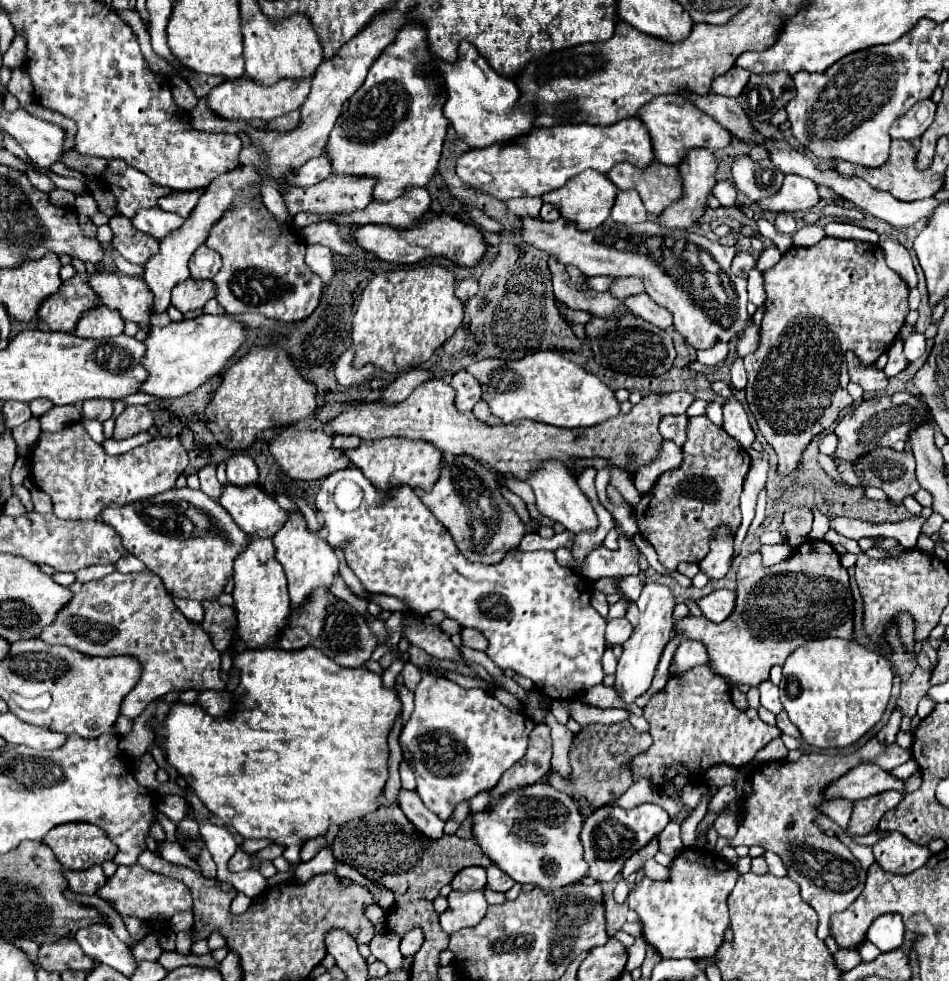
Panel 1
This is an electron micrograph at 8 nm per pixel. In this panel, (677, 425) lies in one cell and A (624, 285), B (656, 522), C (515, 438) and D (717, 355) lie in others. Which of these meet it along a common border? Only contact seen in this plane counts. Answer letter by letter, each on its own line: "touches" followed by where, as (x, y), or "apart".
A: apart
B: touches (685, 433)
C: touches (661, 419)
D: apart

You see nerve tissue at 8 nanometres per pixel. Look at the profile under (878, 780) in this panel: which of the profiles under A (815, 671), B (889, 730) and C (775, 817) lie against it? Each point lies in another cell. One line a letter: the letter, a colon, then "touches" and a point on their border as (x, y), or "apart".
A: apart
B: apart
C: touches (853, 768)

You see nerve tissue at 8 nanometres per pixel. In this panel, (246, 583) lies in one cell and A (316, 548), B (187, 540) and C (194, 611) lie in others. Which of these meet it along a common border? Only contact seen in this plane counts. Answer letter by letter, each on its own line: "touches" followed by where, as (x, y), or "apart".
A: touches (283, 570)
B: touches (237, 555)
C: apart

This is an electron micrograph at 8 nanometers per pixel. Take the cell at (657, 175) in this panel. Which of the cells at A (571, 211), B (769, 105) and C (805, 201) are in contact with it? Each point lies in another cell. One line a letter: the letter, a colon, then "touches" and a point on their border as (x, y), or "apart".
A: touches (612, 182)
B: apart
C: apart

